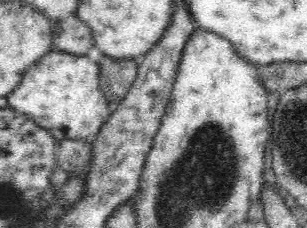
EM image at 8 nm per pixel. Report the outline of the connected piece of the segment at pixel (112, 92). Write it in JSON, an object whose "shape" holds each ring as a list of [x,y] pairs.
{"shape":[[[103,55],[100,61],[100,86],[101,93],[105,100],[108,100],[108,103],[111,104],[112,109],[116,108],[123,102],[122,98],[128,93],[128,90],[132,87],[132,84],[135,82],[135,79],[138,75],[138,70],[143,56],[135,57],[132,59],[121,59],[115,60],[109,56]]]}

